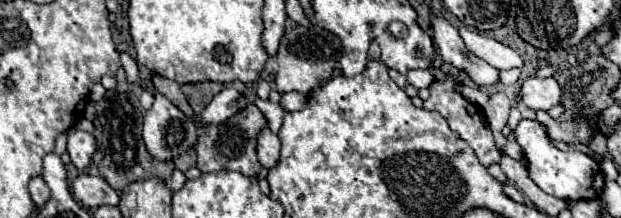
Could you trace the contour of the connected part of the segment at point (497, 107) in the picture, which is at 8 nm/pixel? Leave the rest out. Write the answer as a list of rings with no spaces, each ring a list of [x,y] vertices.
[[[492,94],[488,104],[482,108],[484,116],[486,116],[486,122],[488,126],[492,128],[494,132],[494,140],[498,142],[498,148],[502,150],[506,146],[506,138],[500,134],[500,130],[506,126],[508,122],[508,114],[510,114],[510,98],[506,94]]]

